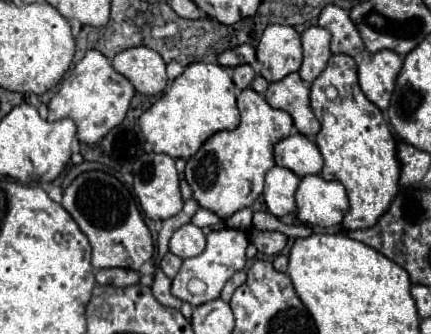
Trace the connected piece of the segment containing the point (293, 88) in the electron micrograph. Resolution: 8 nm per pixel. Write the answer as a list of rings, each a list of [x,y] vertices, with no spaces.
[[[291,73],[279,83],[271,83],[265,91],[265,101],[275,109],[287,111],[301,135],[315,137],[319,133],[321,125],[309,107],[309,85],[299,77],[299,73]]]

